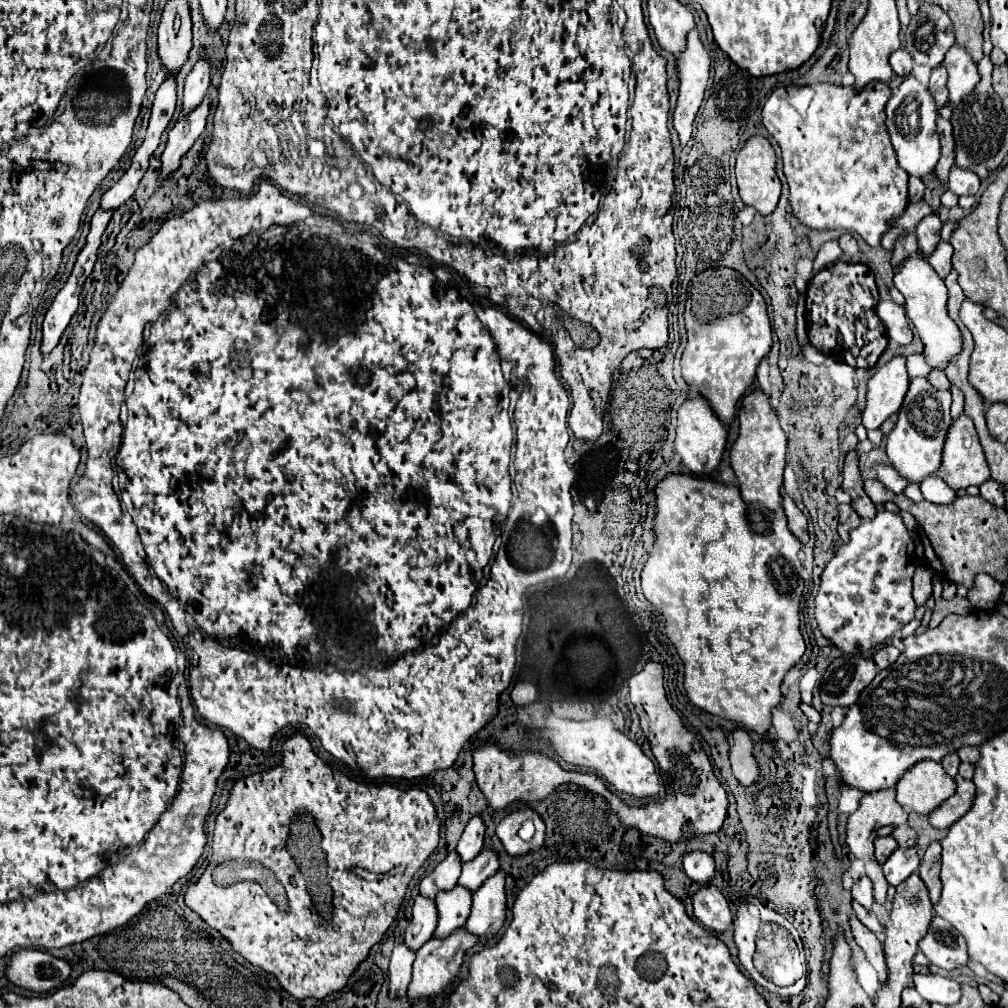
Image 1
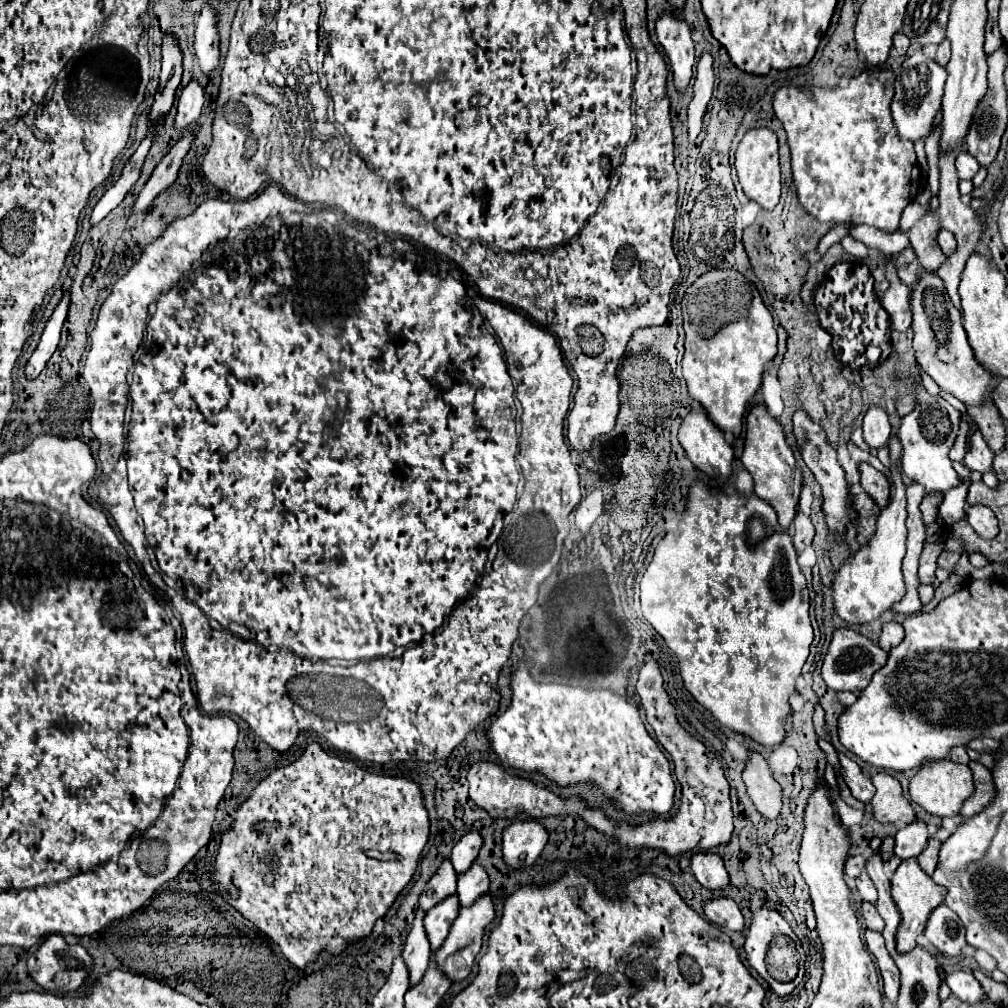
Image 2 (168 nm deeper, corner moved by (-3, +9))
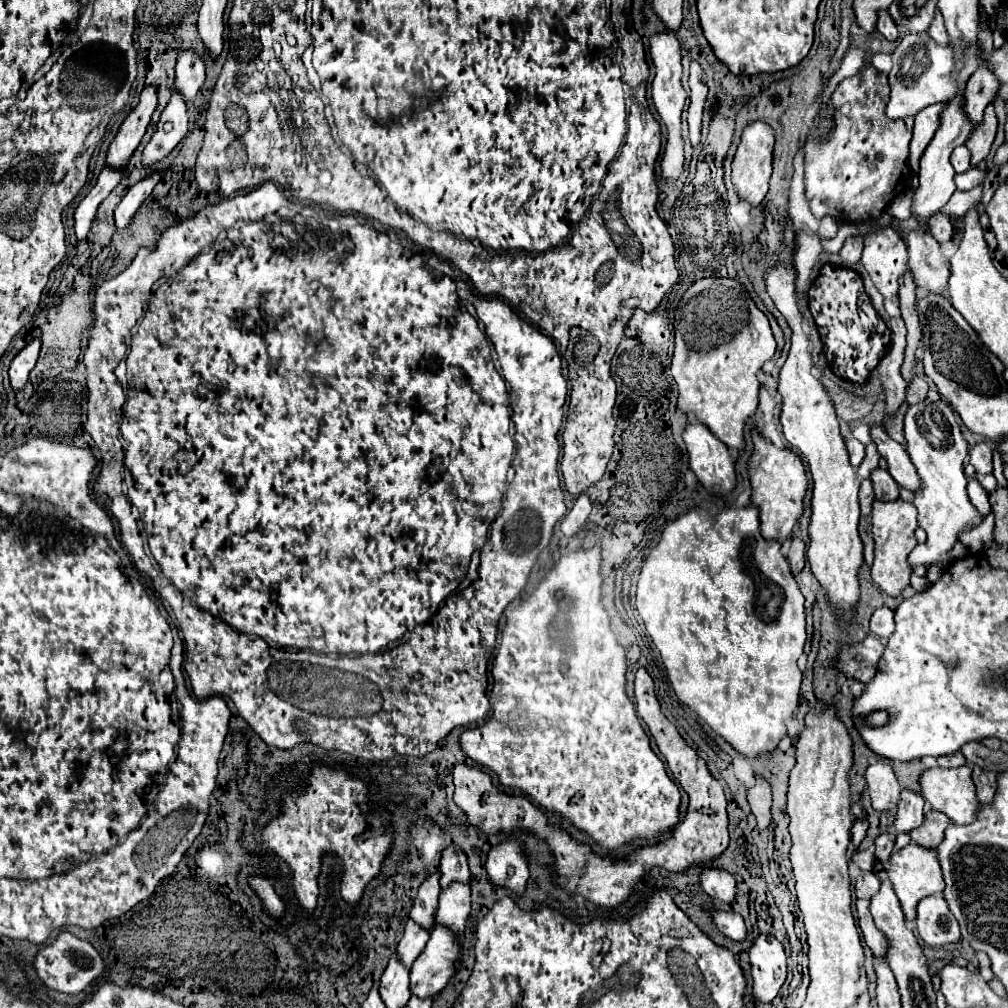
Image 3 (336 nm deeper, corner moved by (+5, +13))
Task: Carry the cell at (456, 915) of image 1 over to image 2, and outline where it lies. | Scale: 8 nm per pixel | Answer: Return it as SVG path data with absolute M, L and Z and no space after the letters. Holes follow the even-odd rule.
M450 895L448 899L440 901L436 907L432 907L424 915L424 929L426 929L426 937L430 941L432 951L436 951L444 943L458 911L460 907L456 907L456 895Z

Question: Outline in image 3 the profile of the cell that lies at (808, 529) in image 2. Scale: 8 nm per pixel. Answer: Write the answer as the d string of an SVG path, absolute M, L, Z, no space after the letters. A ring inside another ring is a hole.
M794 535L790 541L792 541L792 543L790 543L790 551L788 551L788 561L790 561L792 573L796 575L796 573L802 571L802 567L804 567L804 563L806 563L806 545L804 545L804 541L802 541L800 537L796 537L796 535Z

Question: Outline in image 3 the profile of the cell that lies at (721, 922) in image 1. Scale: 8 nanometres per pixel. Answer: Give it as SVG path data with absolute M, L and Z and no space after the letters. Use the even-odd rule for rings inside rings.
M710 911L710 917L714 921L714 925L730 939L734 941L742 941L746 937L746 927L744 927L744 919L734 913L734 911Z

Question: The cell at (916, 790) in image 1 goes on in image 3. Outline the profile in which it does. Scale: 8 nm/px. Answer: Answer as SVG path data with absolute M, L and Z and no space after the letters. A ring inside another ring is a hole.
M968 765L958 769L926 769L920 775L922 797L940 813L948 815L956 825L968 825L978 811L976 789Z

